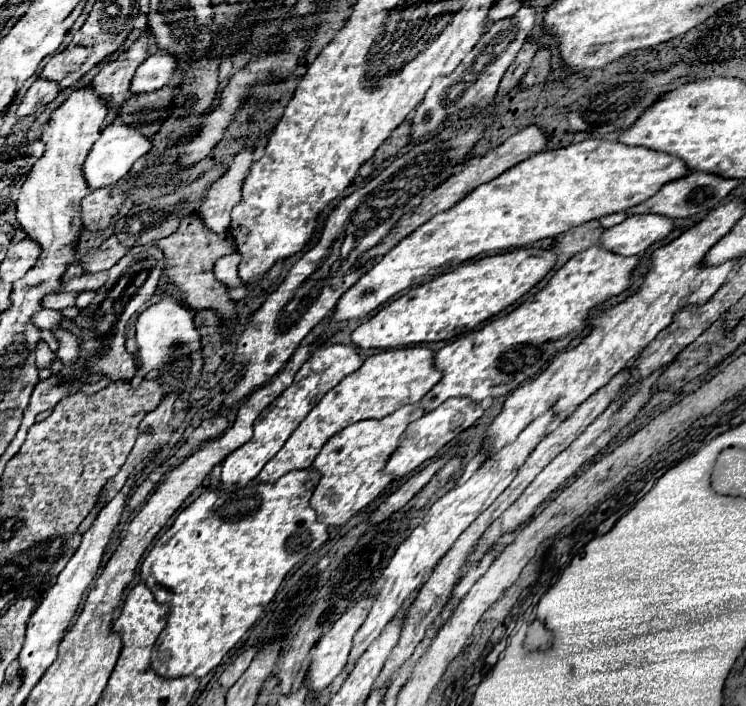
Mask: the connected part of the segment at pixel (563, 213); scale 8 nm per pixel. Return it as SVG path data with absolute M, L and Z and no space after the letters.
M584 140L566 148L538 152L536 156L530 156L528 160L520 162L518 166L510 168L508 172L500 174L496 180L478 186L462 198L456 206L450 210L438 214L432 218L432 222L426 222L420 226L414 234L404 238L398 246L394 246L374 268L370 268L336 304L336 310L330 320L342 322L350 318L358 318L362 314L370 314L384 302L398 296L402 290L422 284L424 280L438 276L442 272L454 270L460 264L486 254L486 252L498 252L508 248L520 248L526 244L532 244L542 238L554 238L562 232L568 232L570 228L576 228L580 224L586 224L590 220L598 220L602 216L624 212L656 194L660 186L674 182L678 178L688 176L688 166L680 162L680 158L672 158L664 152L654 152L650 148L636 148L626 146L616 140Z

